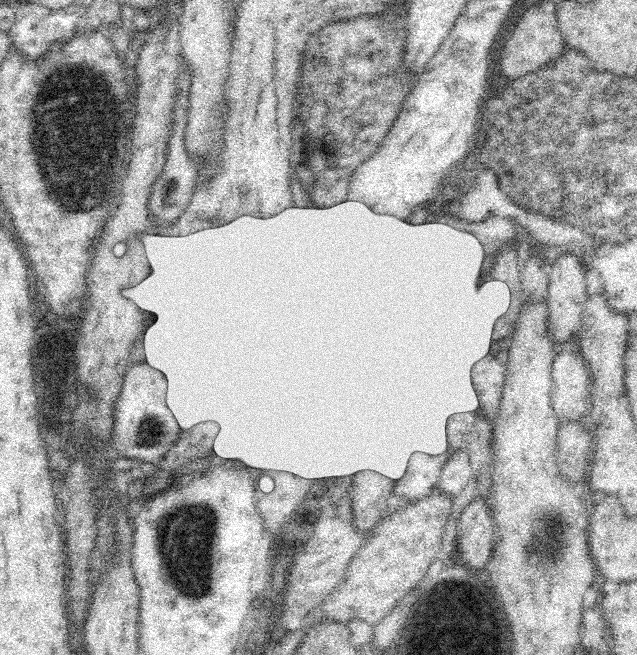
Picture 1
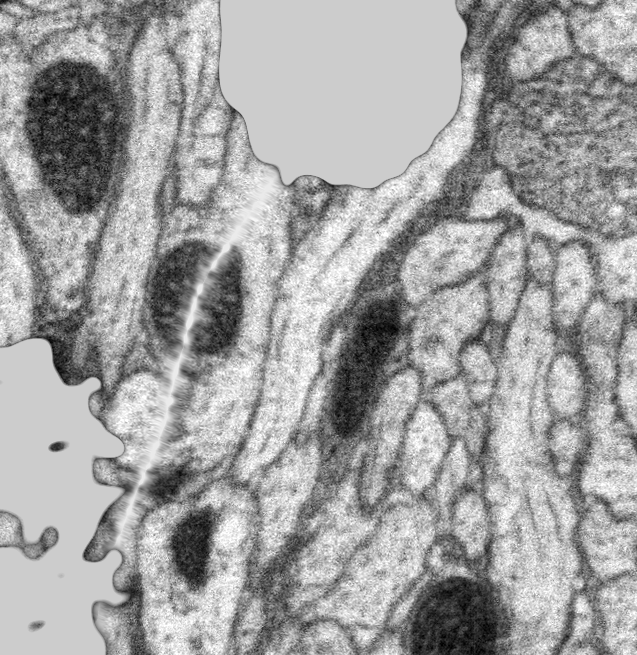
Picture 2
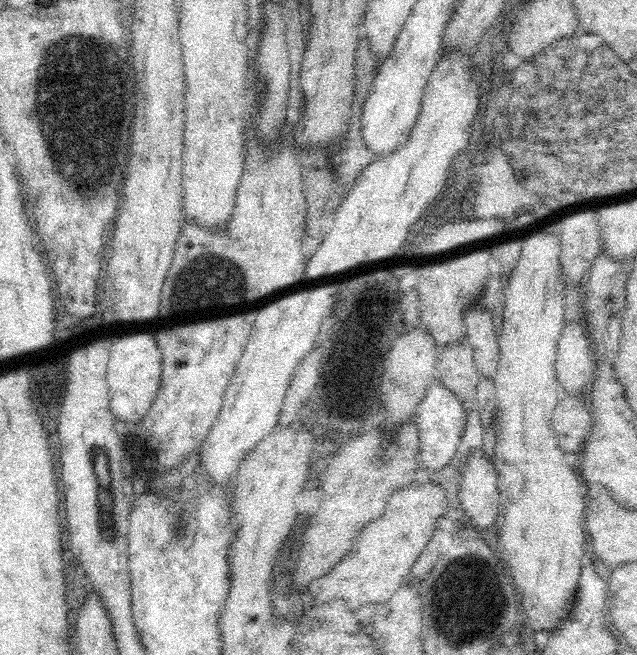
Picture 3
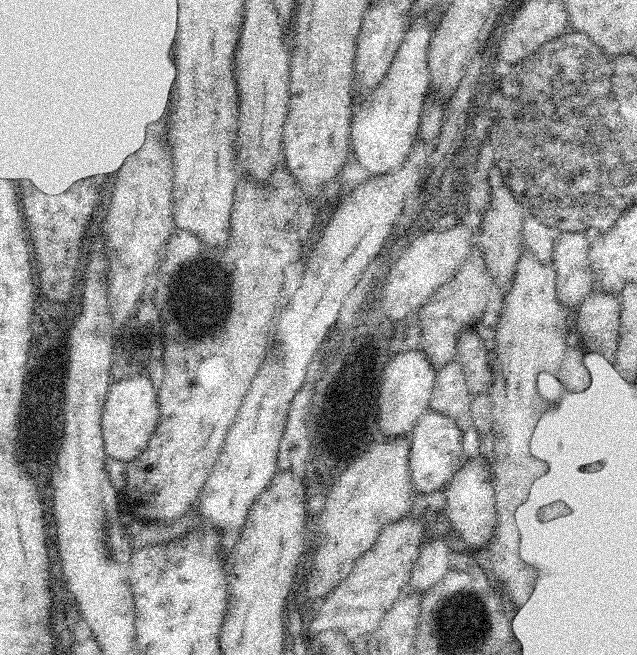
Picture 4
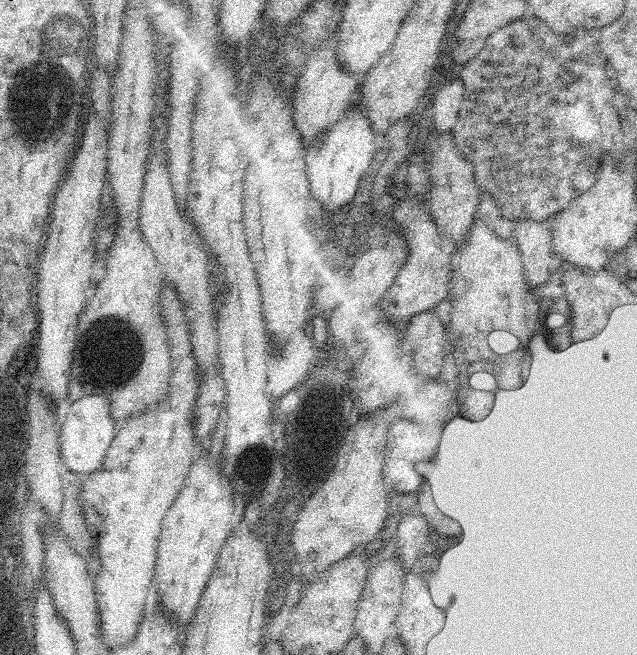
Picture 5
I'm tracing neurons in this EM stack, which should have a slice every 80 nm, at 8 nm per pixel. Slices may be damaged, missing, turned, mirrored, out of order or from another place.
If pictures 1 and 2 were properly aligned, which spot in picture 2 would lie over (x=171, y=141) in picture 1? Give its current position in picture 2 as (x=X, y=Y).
(x=167, y=146)

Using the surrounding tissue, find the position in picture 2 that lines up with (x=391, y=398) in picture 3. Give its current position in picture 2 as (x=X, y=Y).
(x=383, y=421)

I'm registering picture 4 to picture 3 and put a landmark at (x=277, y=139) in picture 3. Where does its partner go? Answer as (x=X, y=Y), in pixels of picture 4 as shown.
(x=271, y=139)

